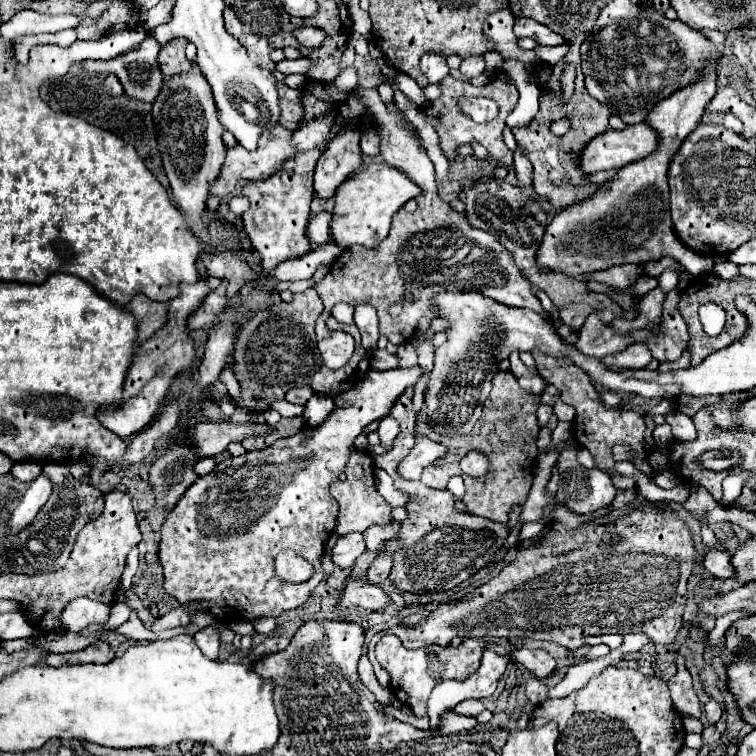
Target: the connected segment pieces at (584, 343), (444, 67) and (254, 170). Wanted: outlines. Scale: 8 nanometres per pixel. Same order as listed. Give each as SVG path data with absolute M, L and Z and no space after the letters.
M590 314L578 334L580 334L580 336L578 336L576 348L578 348L582 354L596 356L596 358L604 358L606 354L620 352L620 350L624 350L628 344L634 342L628 334L626 334L626 336L616 336L606 324L600 322L598 314Z
M424 54L422 60L420 60L420 70L422 74L428 78L430 84L436 84L440 82L446 74L448 74L448 64L446 64L446 58L440 56L440 54Z
M276 126L272 130L266 130L262 134L262 140L260 140L260 146L256 152L248 152L244 150L242 146L236 146L236 148L230 148L226 152L226 160L224 160L224 166L222 166L222 172L218 176L218 180L214 182L212 186L212 196L218 196L218 198L224 198L228 196L240 180L266 180L270 174L274 174L282 162L290 160L290 156L294 156L294 144L292 144L292 130L286 130L282 126Z

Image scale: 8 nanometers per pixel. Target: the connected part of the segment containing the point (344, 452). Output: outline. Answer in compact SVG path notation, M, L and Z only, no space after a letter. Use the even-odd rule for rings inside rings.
M422 366L392 368L386 372L368 370L366 376L344 396L336 398L336 408L324 424L310 428L304 434L282 438L270 448L246 452L242 456L232 456L216 464L216 468L200 476L176 504L176 508L166 516L162 526L160 542L160 562L164 568L164 590L178 598L182 604L190 600L202 600L202 608L212 612L218 620L256 620L262 616L280 616L284 610L302 606L312 590L324 578L320 566L320 556L324 554L324 544L336 528L338 502L330 494L330 484L344 470L350 454L354 452L354 438L372 422L380 420L378 434L384 446L400 434L400 424L396 418L388 416L396 400L408 386L414 386L426 370ZM294 550L298 556L314 566L310 580L300 584L288 584L274 576L274 558L284 552Z

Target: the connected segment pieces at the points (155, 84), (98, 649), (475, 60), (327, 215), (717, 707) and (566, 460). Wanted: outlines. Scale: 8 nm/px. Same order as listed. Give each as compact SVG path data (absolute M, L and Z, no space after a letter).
M146 38L132 52L116 56L112 60L84 60L84 70L106 68L114 72L124 86L126 96L134 96L142 102L154 102L162 90L162 72L158 68L160 44L154 38Z
M98 640L92 646L88 646L86 650L80 652L70 652L70 654L62 654L62 656L48 656L46 664L48 666L62 666L62 664L102 664L102 662L110 662L114 658L114 650L110 650L108 642Z
M468 56L462 60L460 64L460 72L466 76L466 78L476 78L484 72L484 60L482 56Z
M322 210L322 212L318 212L316 216L310 218L310 222L306 226L306 238L310 240L312 248L318 248L318 246L322 246L330 240L330 236L332 236L332 232L330 232L332 216L334 216L332 212Z
M708 702L706 706L704 706L704 714L706 714L706 720L708 722L718 722L720 720L720 716L722 716L722 704L720 702Z
M568 442L558 458L558 502L578 514L606 508L616 496L610 476L598 468L584 468L578 462L576 452L578 446Z

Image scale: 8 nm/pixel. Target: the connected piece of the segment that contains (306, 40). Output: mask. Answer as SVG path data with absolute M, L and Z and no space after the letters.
M312 26L296 28L294 30L294 36L304 46L320 46L324 42L324 32L320 32L318 28L312 28Z

